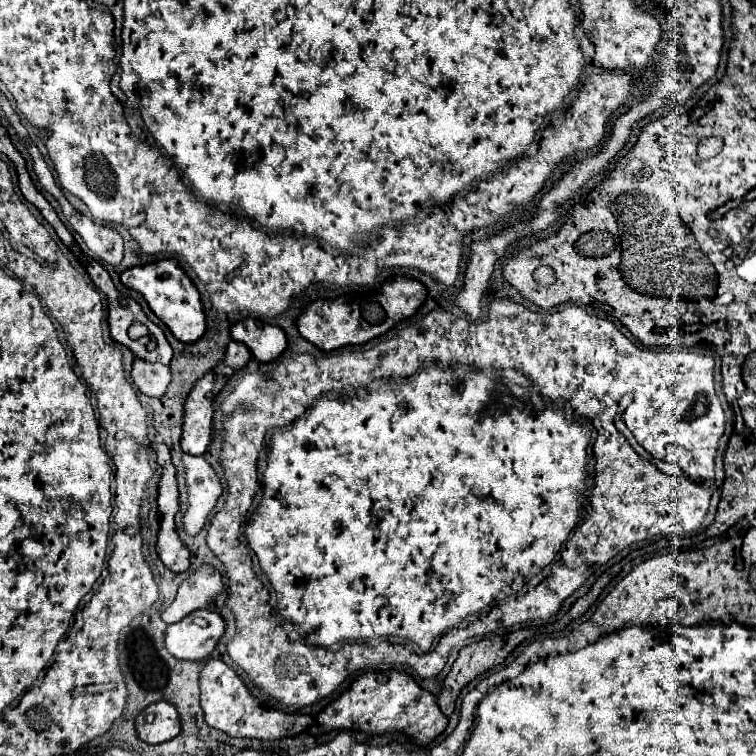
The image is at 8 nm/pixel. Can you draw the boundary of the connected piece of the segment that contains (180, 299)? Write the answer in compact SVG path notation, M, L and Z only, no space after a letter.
M171 258L171 260L159 260L153 264L129 268L121 274L121 282L125 288L139 292L147 300L153 314L173 332L173 336L179 342L191 344L203 336L207 324L205 324L205 312L203 312L201 296L199 296L195 284L189 280L189 276L177 264L177 260Z

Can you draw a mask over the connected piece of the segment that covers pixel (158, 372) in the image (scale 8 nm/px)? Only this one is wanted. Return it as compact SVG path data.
M135 360L131 376L133 376L135 386L143 394L155 396L155 398L165 396L167 386L171 382L171 370L169 370L169 366L159 364L159 362L151 364L151 362L145 362L145 360Z

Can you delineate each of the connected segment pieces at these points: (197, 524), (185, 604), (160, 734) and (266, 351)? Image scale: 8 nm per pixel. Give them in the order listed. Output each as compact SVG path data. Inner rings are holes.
M183 456L183 464L187 470L187 490L189 490L189 510L183 516L185 530L189 534L201 532L211 510L215 508L217 498L223 492L221 480L211 468L211 464L203 456Z
M203 566L195 570L181 586L177 592L177 598L173 604L161 614L165 624L175 624L183 620L183 616L189 616L189 612L195 612L199 608L207 608L217 600L217 596L223 590L221 574L211 568Z
M155 702L137 716L139 738L149 744L159 744L175 738L181 732L179 712L171 702Z
M247 318L231 328L231 338L245 344L253 358L259 362L271 362L279 358L287 348L285 332L273 324L265 324L257 318Z

